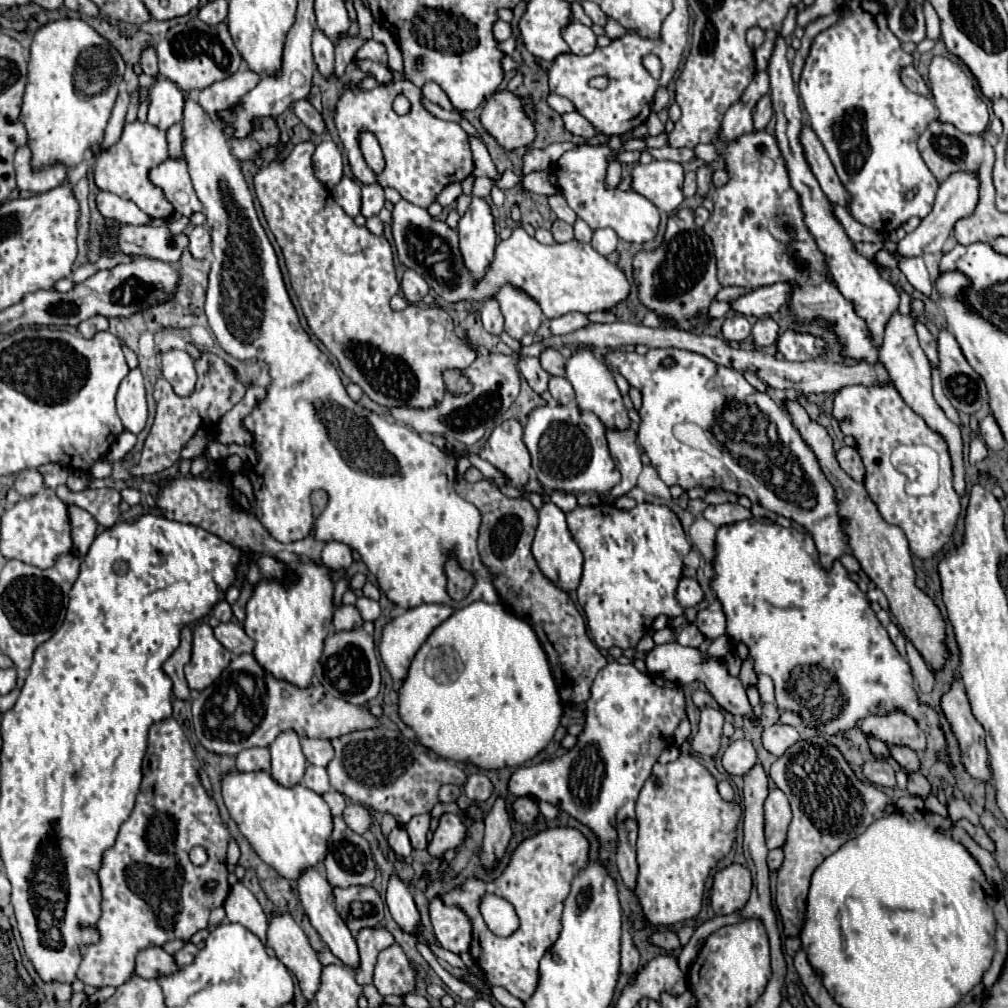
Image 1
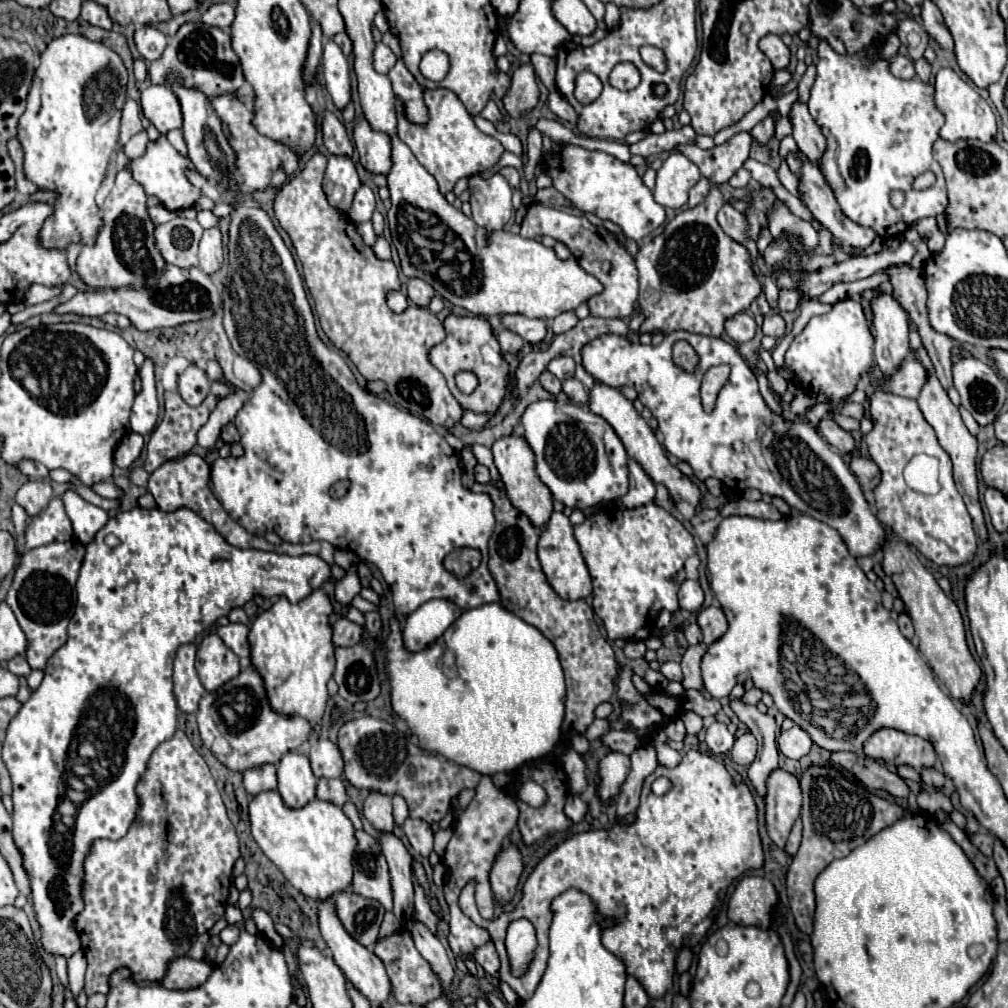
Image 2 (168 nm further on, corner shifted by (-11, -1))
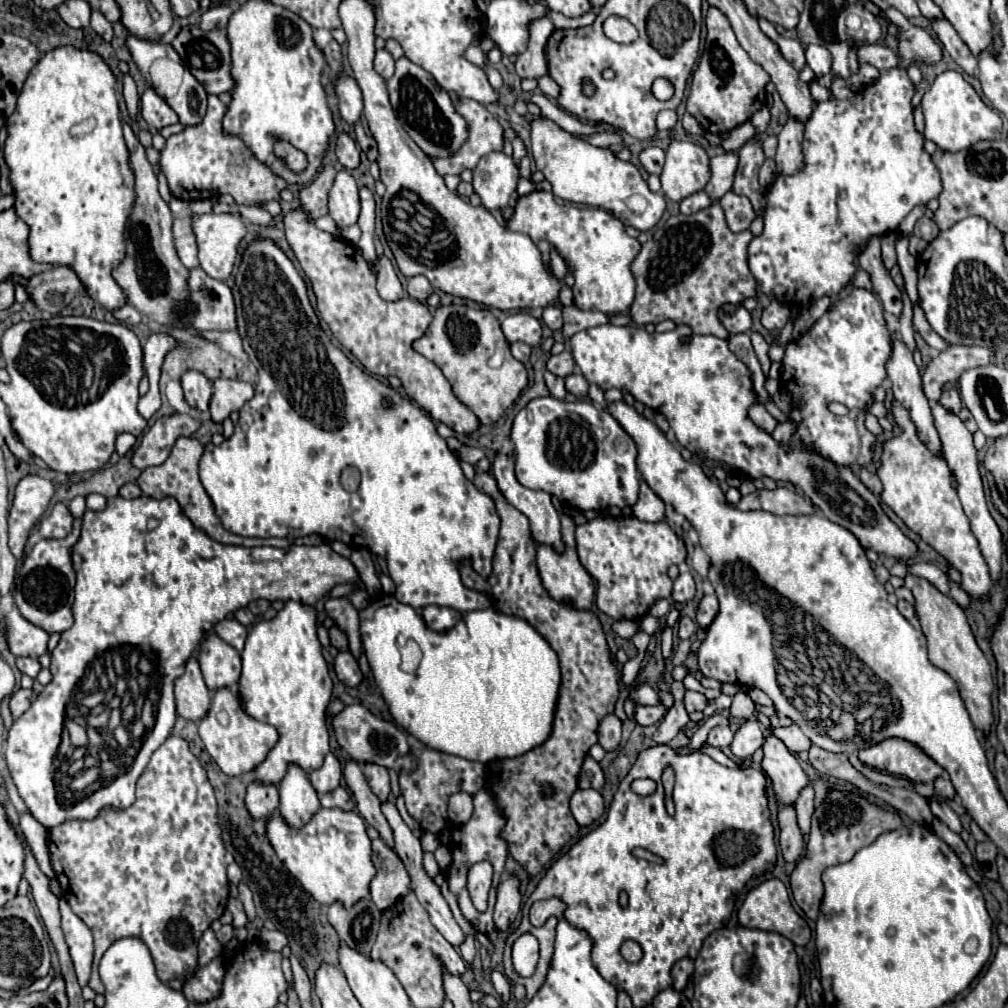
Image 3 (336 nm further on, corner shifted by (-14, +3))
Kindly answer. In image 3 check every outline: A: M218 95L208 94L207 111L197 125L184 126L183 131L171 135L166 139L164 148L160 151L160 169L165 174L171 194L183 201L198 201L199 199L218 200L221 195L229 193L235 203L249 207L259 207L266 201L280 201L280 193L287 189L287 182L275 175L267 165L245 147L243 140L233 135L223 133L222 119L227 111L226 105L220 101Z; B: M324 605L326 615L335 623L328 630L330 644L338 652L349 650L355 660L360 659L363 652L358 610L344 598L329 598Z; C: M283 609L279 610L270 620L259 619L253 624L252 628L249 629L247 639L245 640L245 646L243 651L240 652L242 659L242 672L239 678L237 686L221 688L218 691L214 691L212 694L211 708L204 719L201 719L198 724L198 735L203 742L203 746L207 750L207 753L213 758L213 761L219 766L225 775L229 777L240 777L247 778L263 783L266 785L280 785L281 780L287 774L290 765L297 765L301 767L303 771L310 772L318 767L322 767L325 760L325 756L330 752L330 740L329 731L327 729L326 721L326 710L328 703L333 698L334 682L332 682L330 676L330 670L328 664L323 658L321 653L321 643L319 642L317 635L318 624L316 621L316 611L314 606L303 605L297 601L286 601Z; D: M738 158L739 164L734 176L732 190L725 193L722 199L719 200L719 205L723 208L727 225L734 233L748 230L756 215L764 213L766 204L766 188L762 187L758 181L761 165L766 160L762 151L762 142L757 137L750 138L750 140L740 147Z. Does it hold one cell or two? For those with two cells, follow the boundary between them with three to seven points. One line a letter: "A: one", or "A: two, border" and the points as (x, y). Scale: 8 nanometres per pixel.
A: one
B: two, border (335, 626), (345, 633), (349, 649)
C: two, border (237, 686), (242, 708), (254, 718), (268, 722), (278, 732), (278, 738), (250, 776)
D: two, border (731, 190), (738, 194), (744, 194), (750, 201), (756, 214)

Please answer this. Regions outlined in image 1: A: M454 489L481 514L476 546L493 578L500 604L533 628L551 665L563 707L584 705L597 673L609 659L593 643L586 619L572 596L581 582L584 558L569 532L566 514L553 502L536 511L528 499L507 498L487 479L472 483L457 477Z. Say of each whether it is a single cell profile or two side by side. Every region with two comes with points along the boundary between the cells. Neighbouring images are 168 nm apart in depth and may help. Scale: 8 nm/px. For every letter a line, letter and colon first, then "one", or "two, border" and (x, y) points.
A: two, border (538, 511), (534, 536), (530, 544), (530, 552), (538, 569), (561, 590), (571, 594)

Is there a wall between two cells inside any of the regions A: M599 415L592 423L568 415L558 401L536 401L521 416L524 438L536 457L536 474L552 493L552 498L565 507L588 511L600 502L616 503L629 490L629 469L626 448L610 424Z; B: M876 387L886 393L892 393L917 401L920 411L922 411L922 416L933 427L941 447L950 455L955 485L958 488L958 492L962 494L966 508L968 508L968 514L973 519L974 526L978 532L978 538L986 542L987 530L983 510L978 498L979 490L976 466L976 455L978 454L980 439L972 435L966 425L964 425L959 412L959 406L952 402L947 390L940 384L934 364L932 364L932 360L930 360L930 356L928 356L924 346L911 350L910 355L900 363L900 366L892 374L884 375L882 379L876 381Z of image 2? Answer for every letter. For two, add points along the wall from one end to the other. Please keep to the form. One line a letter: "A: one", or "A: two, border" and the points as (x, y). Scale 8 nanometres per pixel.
A: one
B: two, border (910, 354), (926, 372), (926, 378), (915, 399)

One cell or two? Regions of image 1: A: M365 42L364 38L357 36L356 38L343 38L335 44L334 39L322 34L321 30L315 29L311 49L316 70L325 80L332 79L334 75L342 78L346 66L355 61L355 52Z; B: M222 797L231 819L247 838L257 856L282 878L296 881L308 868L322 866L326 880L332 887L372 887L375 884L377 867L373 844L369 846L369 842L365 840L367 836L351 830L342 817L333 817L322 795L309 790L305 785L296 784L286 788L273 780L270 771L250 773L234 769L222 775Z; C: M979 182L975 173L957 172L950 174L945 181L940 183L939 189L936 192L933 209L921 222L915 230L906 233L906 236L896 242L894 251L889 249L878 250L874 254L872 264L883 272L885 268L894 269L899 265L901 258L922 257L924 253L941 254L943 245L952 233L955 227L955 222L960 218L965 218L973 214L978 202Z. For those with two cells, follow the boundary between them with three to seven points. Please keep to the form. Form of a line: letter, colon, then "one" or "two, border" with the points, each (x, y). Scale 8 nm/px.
A: two, border (335, 44), (333, 46), (334, 74)
B: two, border (334, 817), (332, 820), (332, 831), (327, 843), (327, 853), (321, 863), (322, 865)
C: one

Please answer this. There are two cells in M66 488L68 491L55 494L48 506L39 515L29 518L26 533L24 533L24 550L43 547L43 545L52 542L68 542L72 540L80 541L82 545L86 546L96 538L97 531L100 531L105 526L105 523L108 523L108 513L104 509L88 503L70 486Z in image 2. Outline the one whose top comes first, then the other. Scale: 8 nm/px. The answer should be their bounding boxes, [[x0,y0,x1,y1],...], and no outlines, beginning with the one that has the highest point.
[[60,486,108,546],[24,494,74,550]]

